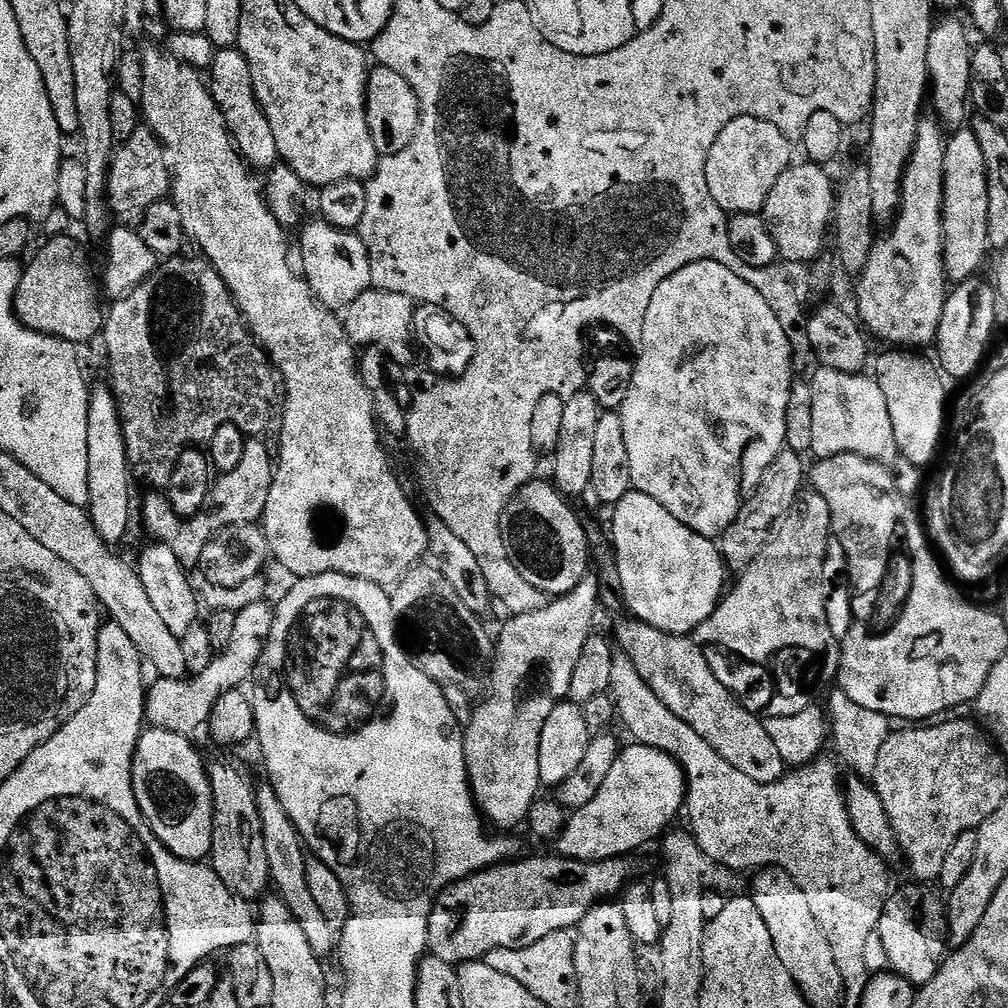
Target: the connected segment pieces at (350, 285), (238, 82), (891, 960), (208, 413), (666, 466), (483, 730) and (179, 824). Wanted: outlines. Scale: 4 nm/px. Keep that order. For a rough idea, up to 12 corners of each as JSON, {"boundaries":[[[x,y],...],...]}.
{"boundaries":[[[312,218],[300,232],[303,279],[329,310],[372,288],[355,231]],[[239,47],[206,72],[236,151],[253,169],[278,160]],[[889,895],[879,934],[888,968],[923,986],[949,951],[943,899]],[[168,258],[107,309],[133,477],[260,438],[278,380],[224,279]],[[713,260],[650,298],[633,489],[700,536],[786,445],[792,347]],[[589,574],[512,616],[463,729],[493,829],[541,795],[538,746],[593,635]],[[141,732],[138,806],[178,858],[212,855],[214,798],[189,737]]]}

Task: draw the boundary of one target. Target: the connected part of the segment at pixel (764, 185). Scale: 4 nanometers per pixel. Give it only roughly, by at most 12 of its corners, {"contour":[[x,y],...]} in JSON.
{"contour":[[734,118],[706,158],[725,214],[763,213],[792,167],[774,122]]}

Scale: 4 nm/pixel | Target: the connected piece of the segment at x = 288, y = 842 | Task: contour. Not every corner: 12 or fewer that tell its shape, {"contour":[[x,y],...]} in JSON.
{"contour":[[271,783],[254,789],[268,875],[317,956],[338,936],[306,883],[305,845]]}

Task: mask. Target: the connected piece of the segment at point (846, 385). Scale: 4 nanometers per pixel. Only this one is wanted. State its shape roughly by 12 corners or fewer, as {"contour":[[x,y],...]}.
{"contour":[[868,374],[810,377],[821,461],[900,456],[886,397]]}

